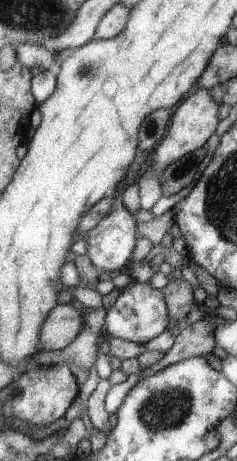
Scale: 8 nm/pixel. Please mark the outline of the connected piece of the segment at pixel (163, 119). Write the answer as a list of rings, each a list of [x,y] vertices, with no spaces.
[[[160,109],[151,112],[139,128],[138,148],[144,152],[154,152],[155,148],[163,142],[163,138],[168,136],[168,122],[171,122],[172,115],[174,114],[171,109]]]

